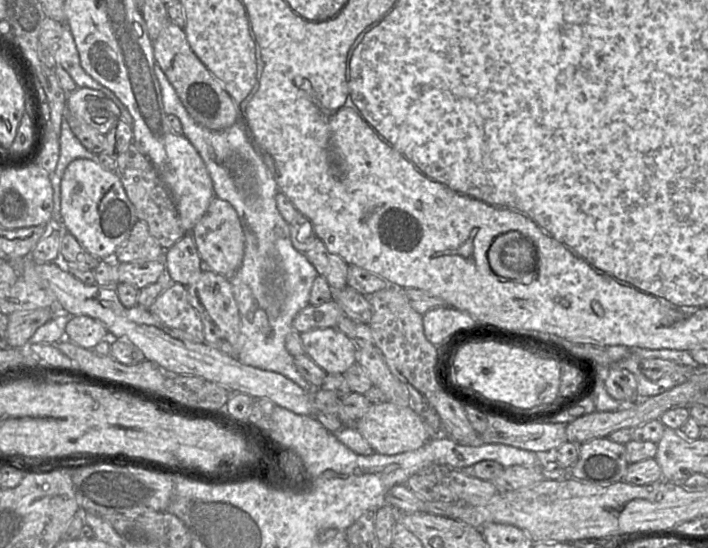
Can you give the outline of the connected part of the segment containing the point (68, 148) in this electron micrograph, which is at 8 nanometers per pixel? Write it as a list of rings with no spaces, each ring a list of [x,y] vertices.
[[[64,119],[60,133],[60,156],[55,171],[50,174],[50,180],[54,189],[54,205],[52,215],[57,222],[62,222],[60,203],[60,183],[67,166],[75,159],[90,159],[96,162],[96,155],[86,149],[71,131],[67,121]]]

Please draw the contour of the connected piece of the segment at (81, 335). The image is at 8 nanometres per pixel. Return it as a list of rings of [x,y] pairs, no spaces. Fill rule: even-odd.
[[[71,316],[65,327],[65,337],[87,349],[94,348],[107,334],[106,327],[89,316]]]

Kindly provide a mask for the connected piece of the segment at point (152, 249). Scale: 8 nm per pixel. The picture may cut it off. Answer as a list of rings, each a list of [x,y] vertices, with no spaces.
[[[139,220],[127,241],[112,256],[112,263],[163,260],[166,249],[162,248],[149,233],[146,222]]]

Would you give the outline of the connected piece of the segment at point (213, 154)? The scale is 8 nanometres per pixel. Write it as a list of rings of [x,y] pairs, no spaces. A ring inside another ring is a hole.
[[[157,63],[154,70],[160,84],[166,114],[172,114],[179,119],[182,125],[182,135],[192,143],[205,163],[213,183],[215,196],[234,207],[242,224],[244,255],[239,268],[230,278],[233,295],[239,309],[240,334],[245,337],[245,342],[236,358],[244,365],[281,374],[304,391],[319,389],[311,386],[300,375],[295,367],[294,357],[285,347],[286,336],[292,330],[294,318],[309,305],[311,288],[318,273],[305,254],[297,251],[291,243],[289,224],[277,209],[278,187],[272,174],[240,122],[222,131],[214,131],[202,126],[188,113],[176,90]]]

